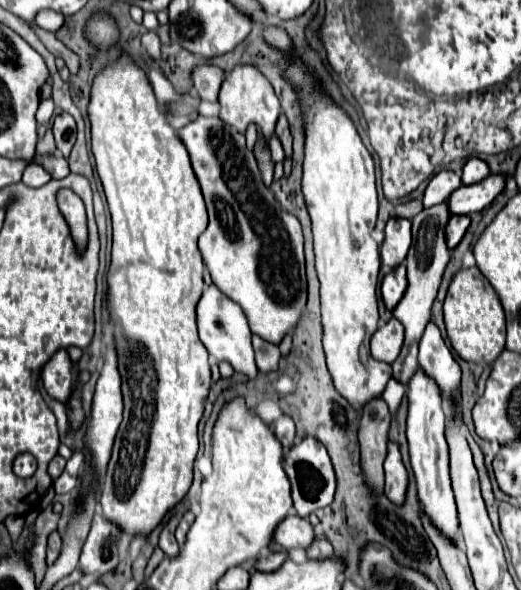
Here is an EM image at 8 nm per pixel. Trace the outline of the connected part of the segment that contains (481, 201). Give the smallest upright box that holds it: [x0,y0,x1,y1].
[449,175,505,215]

